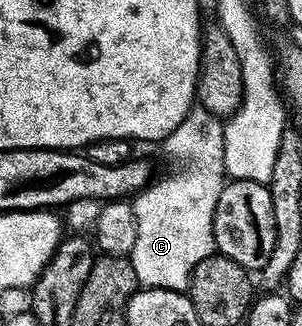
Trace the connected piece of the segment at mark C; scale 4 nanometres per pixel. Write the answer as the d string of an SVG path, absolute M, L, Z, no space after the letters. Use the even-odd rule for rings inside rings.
M195 106L181 126L161 141L164 154L177 170L164 180L156 179L148 184L133 200L137 242L129 259L142 287L186 289L197 262L216 251L213 214L225 183L223 126L220 117Z

